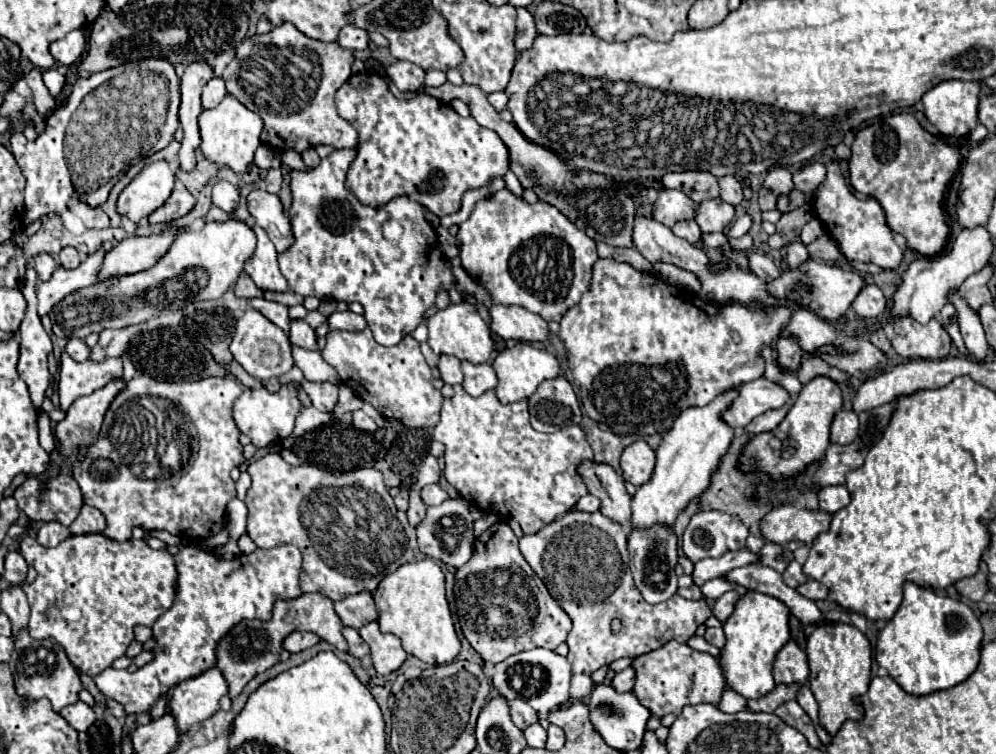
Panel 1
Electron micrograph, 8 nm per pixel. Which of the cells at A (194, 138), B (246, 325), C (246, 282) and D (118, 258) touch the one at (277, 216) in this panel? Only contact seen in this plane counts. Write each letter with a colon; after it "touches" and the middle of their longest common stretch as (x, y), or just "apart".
A: apart
B: apart
C: apart
D: apart

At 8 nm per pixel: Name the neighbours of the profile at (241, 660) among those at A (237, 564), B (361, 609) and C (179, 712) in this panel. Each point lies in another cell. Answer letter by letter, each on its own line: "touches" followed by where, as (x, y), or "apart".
A: touches (253, 619)
B: touches (337, 614)
C: touches (223, 677)

